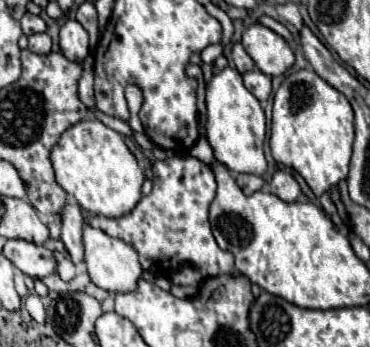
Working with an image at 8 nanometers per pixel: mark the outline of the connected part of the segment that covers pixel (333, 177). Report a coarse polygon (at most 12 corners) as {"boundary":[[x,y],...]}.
{"boundary":[[312,68],[274,96],[270,148],[320,198],[348,176],[350,102]]}

